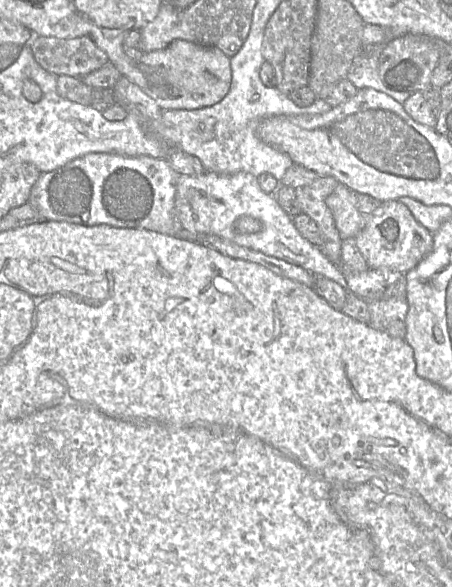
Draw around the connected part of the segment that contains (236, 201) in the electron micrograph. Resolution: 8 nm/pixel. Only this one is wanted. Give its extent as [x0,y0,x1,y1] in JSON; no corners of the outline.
[175,172,347,290]

